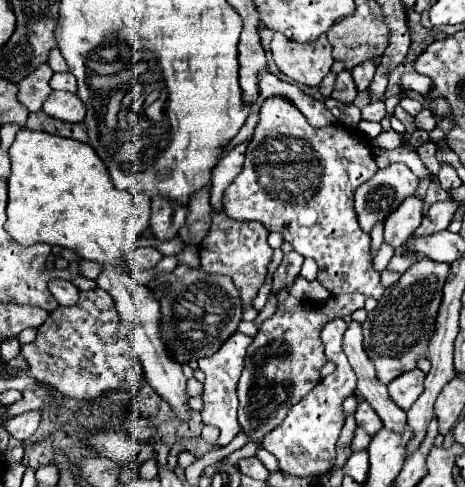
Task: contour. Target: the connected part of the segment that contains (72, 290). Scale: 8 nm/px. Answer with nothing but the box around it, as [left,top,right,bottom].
[49,279,79,306]

